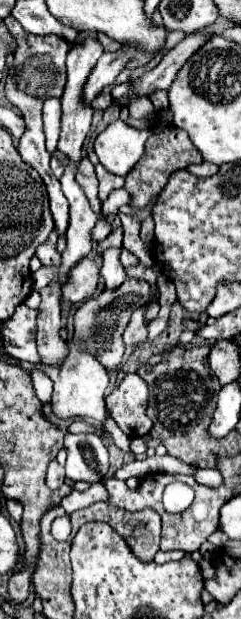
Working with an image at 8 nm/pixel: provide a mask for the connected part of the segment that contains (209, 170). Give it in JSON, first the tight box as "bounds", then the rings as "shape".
{"bounds":[188,162,218,178],"shape":[[[202,162],[202,164],[198,164],[198,166],[190,166],[188,170],[190,170],[192,174],[198,174],[200,178],[204,178],[204,176],[212,176],[212,174],[216,174],[216,172],[218,172],[218,166],[216,166],[216,164]]]}

